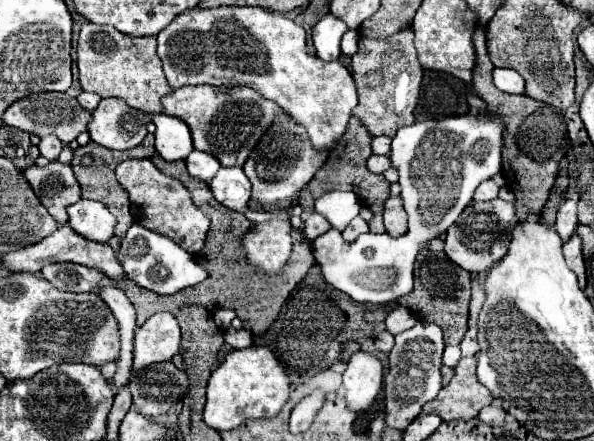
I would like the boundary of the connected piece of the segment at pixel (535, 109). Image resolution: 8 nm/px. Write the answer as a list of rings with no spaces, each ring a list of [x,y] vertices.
[[[476,28],[476,32],[474,32],[474,48],[476,48],[476,66],[474,66],[472,88],[488,104],[484,110],[486,114],[500,114],[500,118],[506,120],[502,176],[506,180],[506,186],[516,194],[516,202],[514,202],[516,214],[524,222],[524,216],[542,212],[542,208],[548,200],[550,188],[558,174],[558,162],[570,146],[570,140],[564,136],[564,134],[568,134],[566,126],[564,126],[564,116],[562,116],[560,108],[532,100],[524,94],[500,92],[494,86],[494,82],[492,82],[494,64],[488,58],[486,34],[482,28]]]

